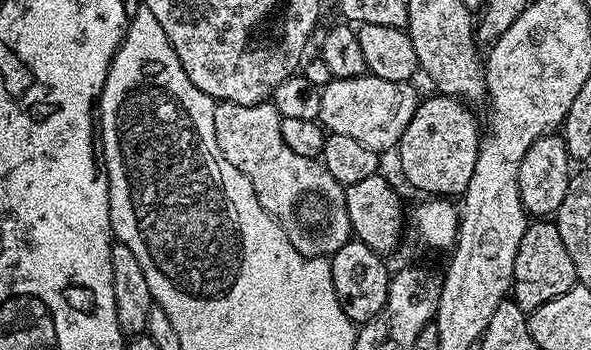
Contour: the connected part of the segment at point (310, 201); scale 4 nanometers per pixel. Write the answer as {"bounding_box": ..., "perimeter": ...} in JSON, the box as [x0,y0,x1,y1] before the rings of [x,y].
{"bounding_box":[215,101,352,255],"perimeter":[[[270,101],[256,105],[215,102],[216,145],[220,145],[220,153],[252,181],[260,205],[278,222],[280,229],[288,233],[288,241],[296,245],[300,254],[335,255],[352,239],[346,188],[328,173],[321,158],[300,157],[300,153],[288,149],[284,137],[280,137],[282,120]]]}

